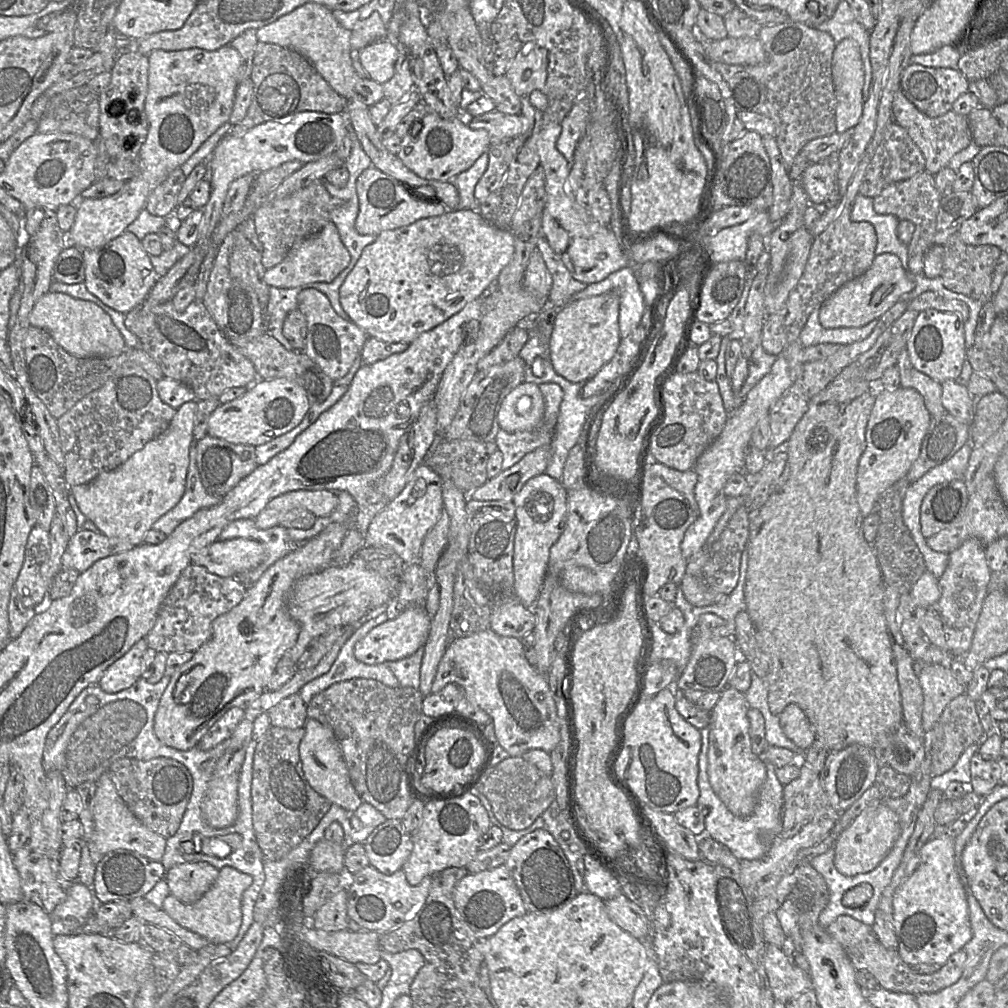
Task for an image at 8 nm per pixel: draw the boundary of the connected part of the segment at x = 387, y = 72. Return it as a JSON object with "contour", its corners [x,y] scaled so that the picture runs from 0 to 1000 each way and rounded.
{"contour":[[[383,39],[374,40],[356,51],[356,60],[365,77],[378,84],[390,76],[394,58],[393,47]]]}

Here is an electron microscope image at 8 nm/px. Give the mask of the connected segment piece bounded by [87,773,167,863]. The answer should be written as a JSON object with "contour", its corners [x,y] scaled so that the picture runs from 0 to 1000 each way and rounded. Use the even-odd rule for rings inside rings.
{"contour":[[[102,767],[95,776],[95,787],[92,793],[92,811],[93,824],[86,837],[93,856],[98,856],[103,848],[116,842],[135,845],[151,854],[160,854],[166,832],[147,822],[131,807],[116,787],[115,781],[106,767]]]}

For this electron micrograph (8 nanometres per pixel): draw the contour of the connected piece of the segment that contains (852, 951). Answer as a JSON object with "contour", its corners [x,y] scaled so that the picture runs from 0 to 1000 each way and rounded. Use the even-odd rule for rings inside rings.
{"contour":[[[834,908],[823,916],[819,923],[834,937],[849,962],[860,962],[871,972],[873,979],[886,984],[910,987],[933,983],[949,974],[953,969],[959,952],[958,944],[953,941],[944,946],[929,964],[912,966],[895,952],[890,941],[881,941],[873,936],[865,919],[859,918],[841,908]]]}

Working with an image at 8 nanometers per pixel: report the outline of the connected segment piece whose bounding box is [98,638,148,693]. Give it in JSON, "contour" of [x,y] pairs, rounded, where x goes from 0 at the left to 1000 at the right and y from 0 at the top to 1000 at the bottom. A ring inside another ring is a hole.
{"contour":[[[144,633],[137,635],[103,666],[97,681],[106,688],[116,688],[132,680],[140,672],[141,652],[146,643]]]}

